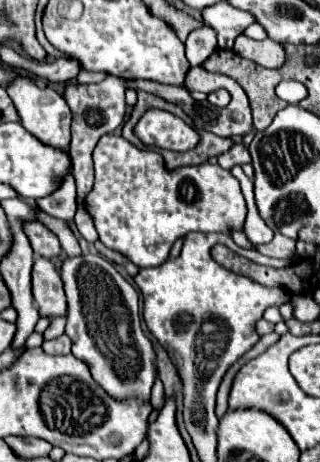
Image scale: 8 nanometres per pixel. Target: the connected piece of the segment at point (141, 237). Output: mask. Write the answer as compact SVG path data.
M104 134L94 148L96 182L88 194L90 212L100 240L124 254L138 268L160 266L172 244L188 232L242 230L247 206L240 182L218 164L180 166L166 170L160 154L138 150L118 134Z

